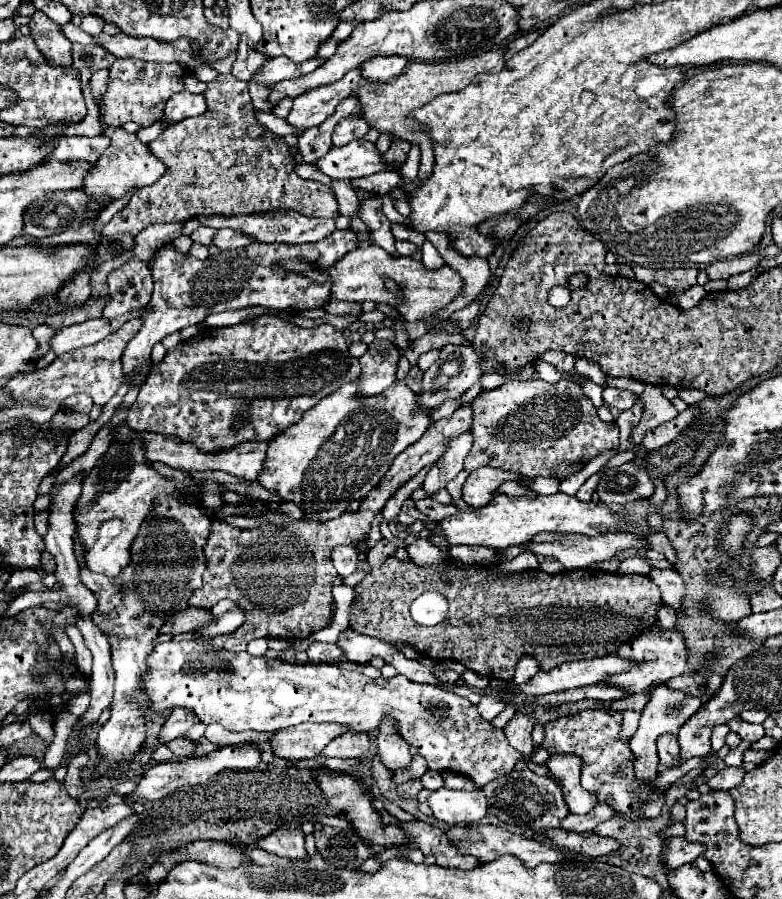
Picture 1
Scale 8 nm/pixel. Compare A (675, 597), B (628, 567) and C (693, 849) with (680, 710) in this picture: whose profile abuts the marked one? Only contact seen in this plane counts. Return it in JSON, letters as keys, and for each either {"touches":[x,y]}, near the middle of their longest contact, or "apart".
{"A":"apart","B":"apart","C":"apart"}

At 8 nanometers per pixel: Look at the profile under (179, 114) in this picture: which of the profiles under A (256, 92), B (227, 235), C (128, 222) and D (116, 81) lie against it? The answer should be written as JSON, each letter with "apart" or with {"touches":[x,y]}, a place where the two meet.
{"A":"apart","B":"apart","C":{"touches":[193,116]},"D":{"touches":[177,92]}}

